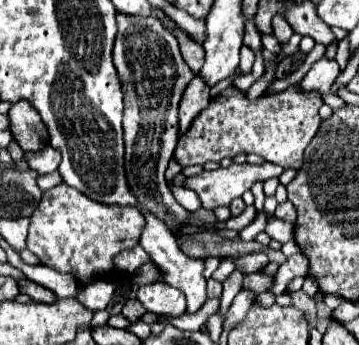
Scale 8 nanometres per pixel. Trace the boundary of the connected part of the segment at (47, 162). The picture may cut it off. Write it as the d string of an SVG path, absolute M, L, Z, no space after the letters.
M43 141L43 149L25 153L25 161L27 161L29 169L45 175L45 173L53 173L59 167L61 153L59 153L59 149L51 147L49 141Z

